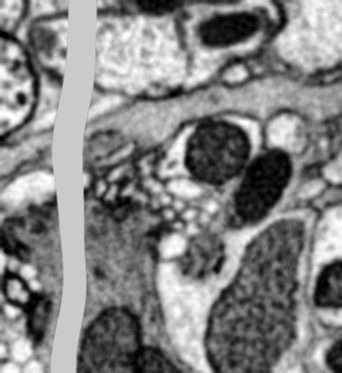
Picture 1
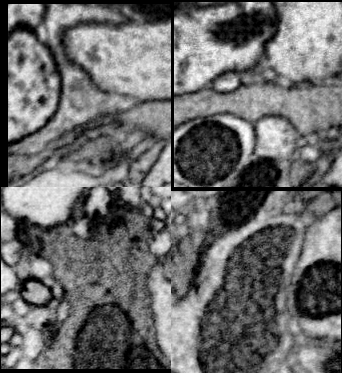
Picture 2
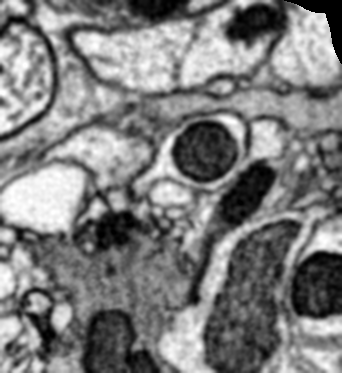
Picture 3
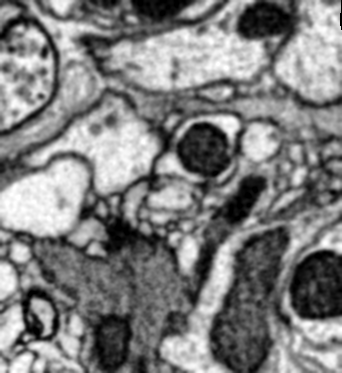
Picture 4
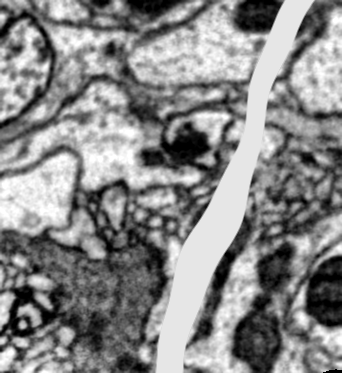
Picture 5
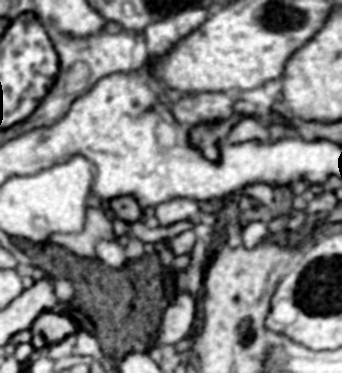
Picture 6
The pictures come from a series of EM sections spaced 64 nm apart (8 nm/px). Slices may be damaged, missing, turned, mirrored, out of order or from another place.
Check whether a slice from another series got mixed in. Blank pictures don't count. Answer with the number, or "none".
none

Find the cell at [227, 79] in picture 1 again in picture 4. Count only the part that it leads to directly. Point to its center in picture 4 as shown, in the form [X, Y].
[223, 92]

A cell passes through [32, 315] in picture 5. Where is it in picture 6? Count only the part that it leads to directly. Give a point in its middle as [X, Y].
[49, 330]

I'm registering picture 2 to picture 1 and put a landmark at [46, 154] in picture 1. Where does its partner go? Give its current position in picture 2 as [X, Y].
[67, 156]

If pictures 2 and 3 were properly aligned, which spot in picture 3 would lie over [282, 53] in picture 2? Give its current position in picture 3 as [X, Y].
[279, 52]

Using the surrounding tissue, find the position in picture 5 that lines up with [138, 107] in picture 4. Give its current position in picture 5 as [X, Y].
[123, 101]

